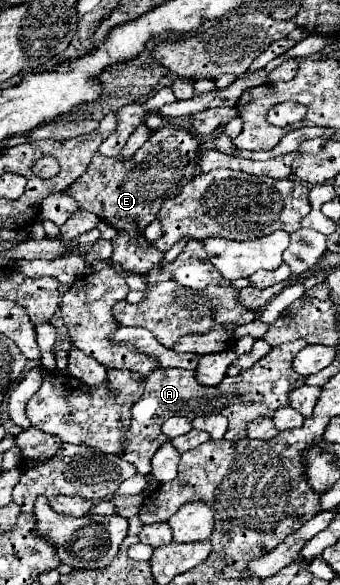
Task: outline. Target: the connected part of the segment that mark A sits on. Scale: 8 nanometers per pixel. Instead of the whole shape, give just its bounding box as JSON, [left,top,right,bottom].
[120,339,306,475]

